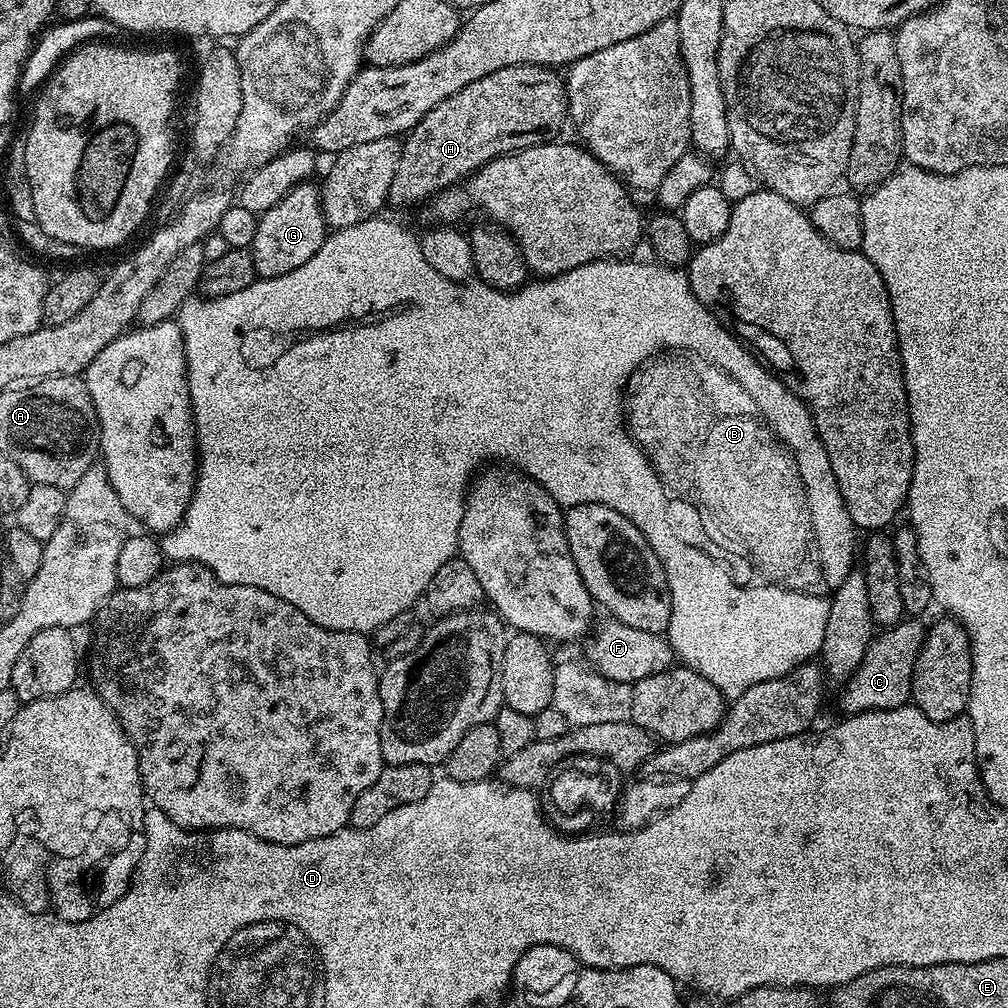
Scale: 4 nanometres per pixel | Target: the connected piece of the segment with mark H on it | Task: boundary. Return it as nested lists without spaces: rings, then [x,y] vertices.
[[[538,64],[506,66],[502,70],[494,70],[494,74],[486,74],[486,78],[478,78],[478,82],[470,82],[470,86],[458,90],[458,94],[450,94],[450,98],[446,98],[446,102],[438,102],[438,106],[434,106],[434,110],[430,110],[430,114],[426,114],[426,118],[419,120],[412,128],[412,131],[403,137],[400,157],[398,158],[398,170],[394,170],[394,182],[390,182],[388,204],[391,207],[404,208],[407,204],[418,203],[419,200],[429,201],[432,197],[435,197],[437,192],[442,192],[445,188],[451,188],[452,185],[461,183],[465,178],[471,176],[473,172],[481,168],[483,164],[490,163],[497,156],[510,152],[520,152],[523,148],[532,148],[536,144],[546,144],[555,141],[559,137],[556,135],[563,130],[564,123],[567,122],[568,116],[570,117],[568,85],[565,77],[561,73],[559,76],[556,72],[559,71]]]

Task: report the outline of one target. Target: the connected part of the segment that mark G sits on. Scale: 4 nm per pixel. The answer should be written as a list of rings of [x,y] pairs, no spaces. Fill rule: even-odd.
[[[312,182],[294,186],[286,198],[278,202],[278,206],[270,206],[270,210],[259,213],[258,234],[254,234],[250,249],[256,263],[257,277],[265,280],[290,274],[290,270],[303,266],[314,258],[314,254],[318,254],[329,234],[330,229],[324,221],[324,211],[320,205],[320,188],[312,185]]]

